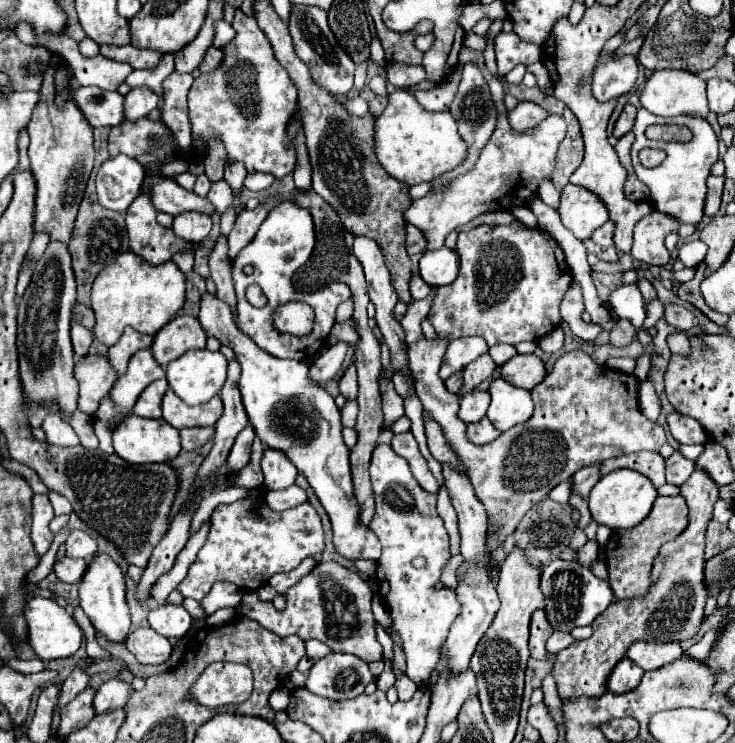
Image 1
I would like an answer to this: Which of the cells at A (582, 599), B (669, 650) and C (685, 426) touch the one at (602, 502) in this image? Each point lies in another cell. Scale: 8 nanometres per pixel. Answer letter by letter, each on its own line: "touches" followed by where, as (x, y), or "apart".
A: apart
B: apart
C: apart

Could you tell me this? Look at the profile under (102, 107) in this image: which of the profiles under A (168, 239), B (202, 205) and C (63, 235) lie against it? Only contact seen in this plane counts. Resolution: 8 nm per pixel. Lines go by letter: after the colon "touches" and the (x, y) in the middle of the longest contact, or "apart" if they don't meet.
A: apart
B: apart
C: touches (81, 112)

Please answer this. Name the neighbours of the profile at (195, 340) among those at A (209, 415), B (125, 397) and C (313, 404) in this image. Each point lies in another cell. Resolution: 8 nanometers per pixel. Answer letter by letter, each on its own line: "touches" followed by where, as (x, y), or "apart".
A: apart
B: touches (156, 360)
C: touches (202, 327)

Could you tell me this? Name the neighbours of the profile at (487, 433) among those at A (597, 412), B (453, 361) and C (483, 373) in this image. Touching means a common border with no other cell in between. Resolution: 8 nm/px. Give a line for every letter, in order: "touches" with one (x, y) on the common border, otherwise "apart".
A: touches (477, 443)
B: apart
C: apart

